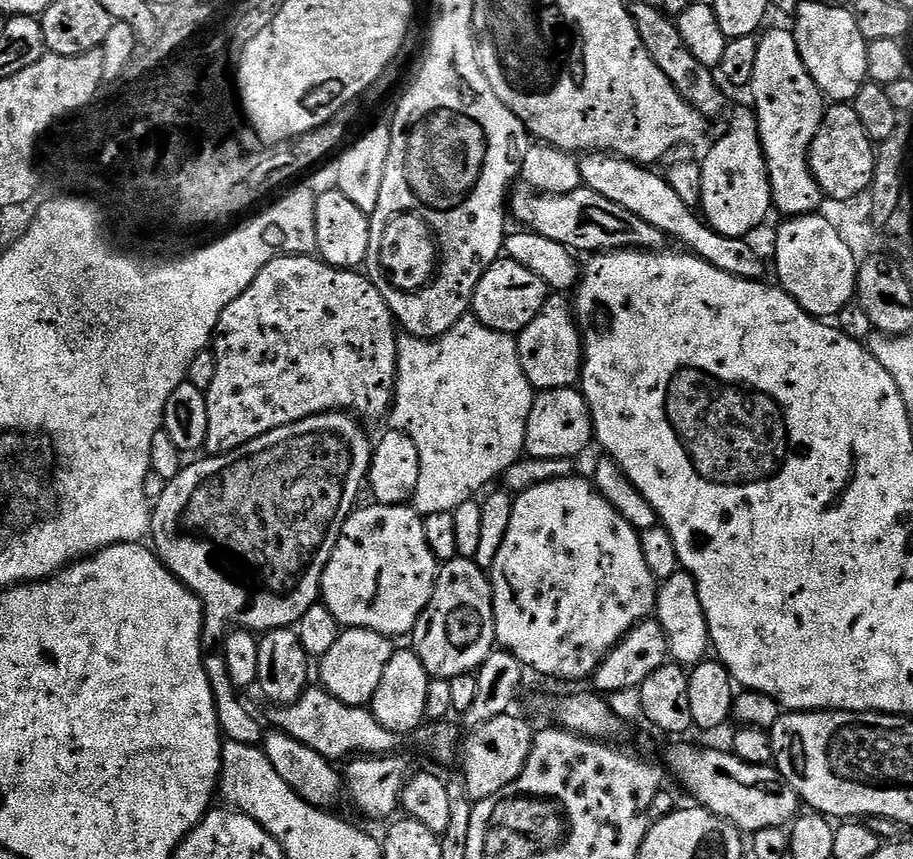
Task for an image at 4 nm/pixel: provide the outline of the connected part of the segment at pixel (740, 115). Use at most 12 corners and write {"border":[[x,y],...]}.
{"border":[[751,107],[700,164],[705,224],[745,237],[772,187]]}

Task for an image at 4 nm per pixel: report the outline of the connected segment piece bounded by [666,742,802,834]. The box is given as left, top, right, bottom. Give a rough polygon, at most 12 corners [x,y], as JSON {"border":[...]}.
{"border":[[676,742],[666,768],[741,833],[791,825],[775,767]]}

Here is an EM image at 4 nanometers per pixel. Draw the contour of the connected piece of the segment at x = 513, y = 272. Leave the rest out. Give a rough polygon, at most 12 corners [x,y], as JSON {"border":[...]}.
{"border":[[514,260],[492,263],[471,311],[486,326],[519,334],[550,287]]}

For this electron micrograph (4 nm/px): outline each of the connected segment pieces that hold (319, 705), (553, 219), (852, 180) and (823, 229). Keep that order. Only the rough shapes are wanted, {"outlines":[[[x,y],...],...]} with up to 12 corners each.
{"outlines":[[[323,686],[271,710],[279,731],[333,762],[402,744],[367,707]],[[517,185],[511,217],[580,253],[659,251],[667,236],[583,186]],[[832,102],[808,165],[827,199],[869,191],[877,145]],[[823,214],[777,227],[779,287],[811,316],[856,295],[858,263]]]}

